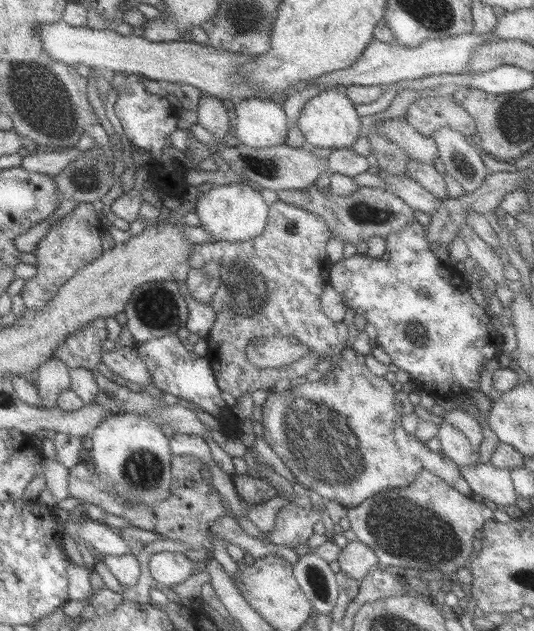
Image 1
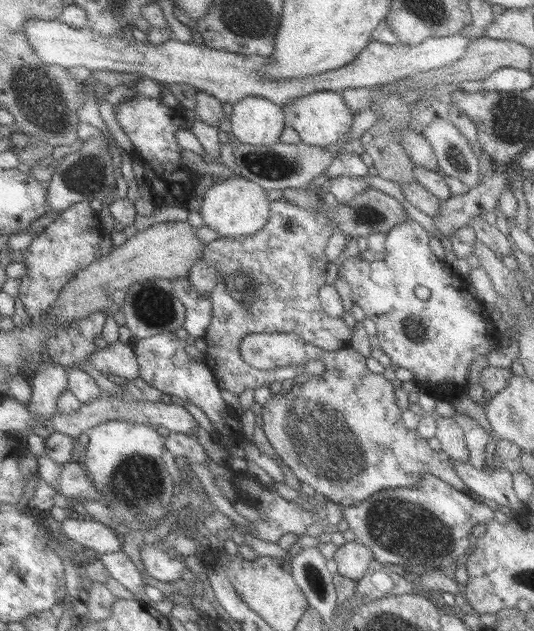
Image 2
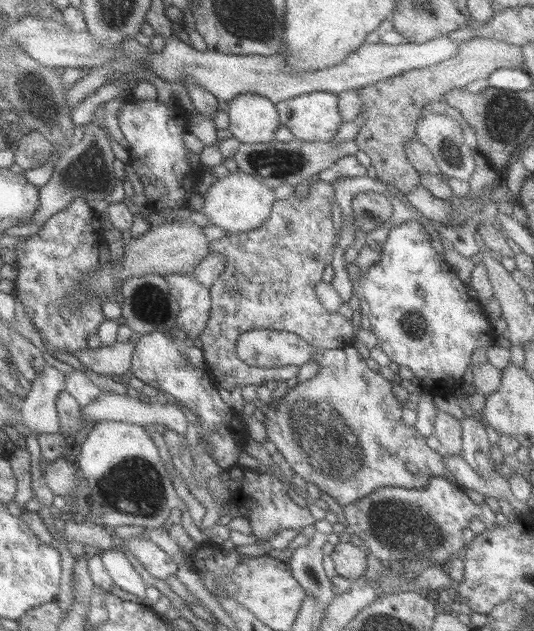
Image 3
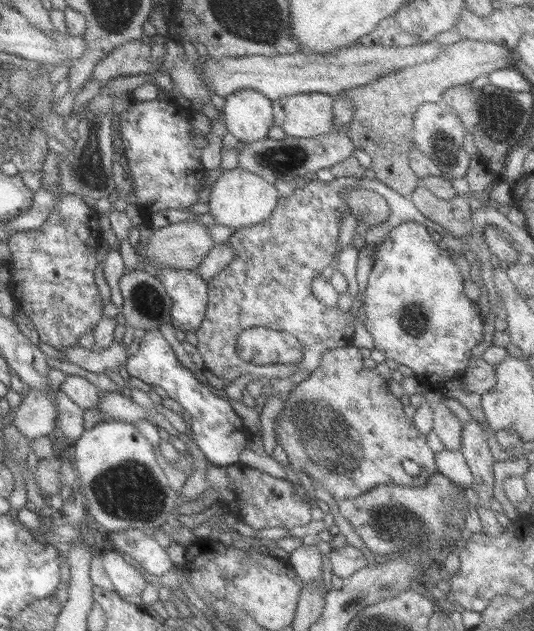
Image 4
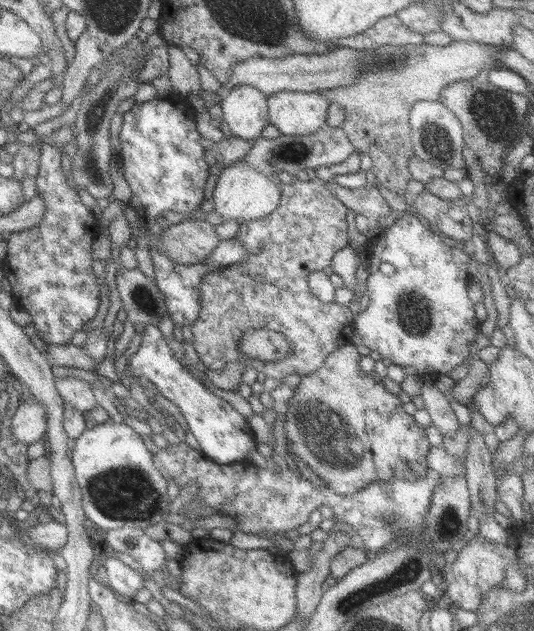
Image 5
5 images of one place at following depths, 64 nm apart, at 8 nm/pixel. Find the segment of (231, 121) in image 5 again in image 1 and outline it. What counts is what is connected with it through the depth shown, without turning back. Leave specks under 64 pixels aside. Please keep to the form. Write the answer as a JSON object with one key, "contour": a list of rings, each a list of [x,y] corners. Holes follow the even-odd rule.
{"contour":[[[250,97],[238,100],[234,111],[236,112],[236,119],[232,125],[236,128],[234,134],[240,144],[252,149],[266,149],[285,145],[288,128],[291,125],[286,119],[282,104],[268,99]]]}

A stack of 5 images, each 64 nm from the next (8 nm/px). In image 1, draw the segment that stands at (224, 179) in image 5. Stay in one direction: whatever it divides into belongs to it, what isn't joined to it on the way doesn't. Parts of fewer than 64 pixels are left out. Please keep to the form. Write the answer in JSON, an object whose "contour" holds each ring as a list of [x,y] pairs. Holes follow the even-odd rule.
{"contour":[[[247,183],[214,185],[202,193],[192,208],[199,218],[199,226],[210,237],[209,242],[242,242],[262,234],[267,223],[269,206],[262,199],[261,191],[256,191]]]}

